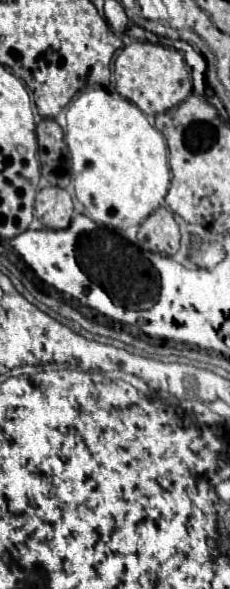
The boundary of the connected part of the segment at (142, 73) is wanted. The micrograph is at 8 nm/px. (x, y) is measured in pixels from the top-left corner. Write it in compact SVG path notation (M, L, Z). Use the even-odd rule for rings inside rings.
M131 42L117 54L113 74L115 74L115 90L125 100L141 108L141 112L147 116L157 116L179 106L193 90L191 74L181 52L173 48L163 48L159 44Z

